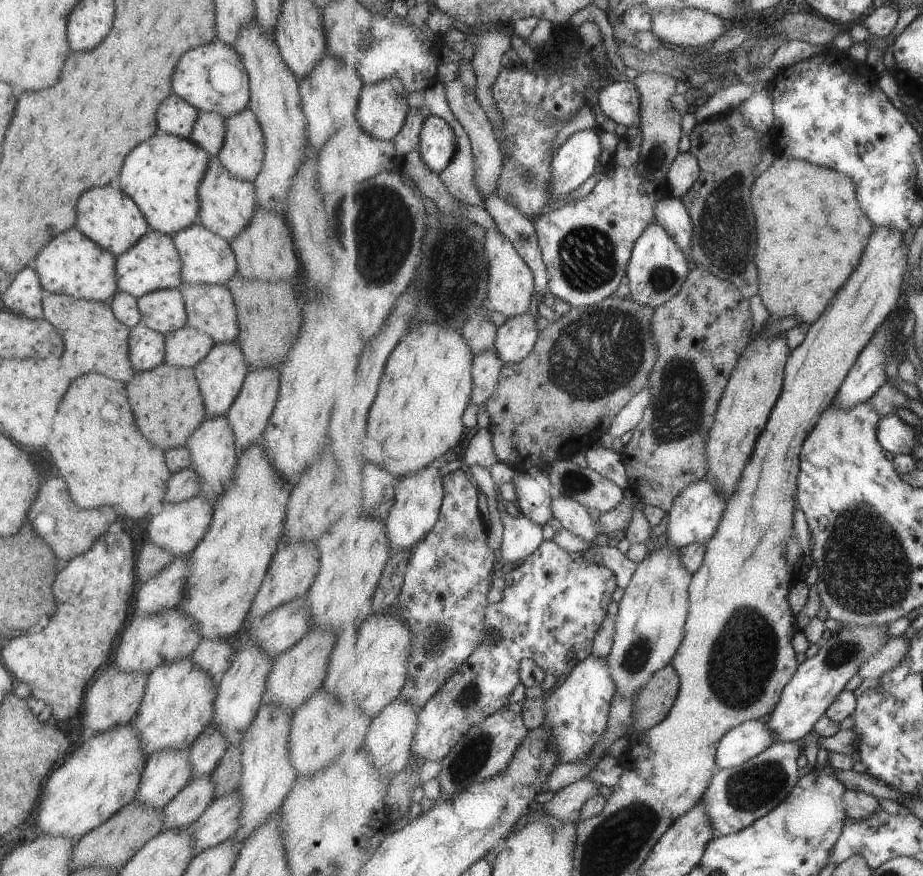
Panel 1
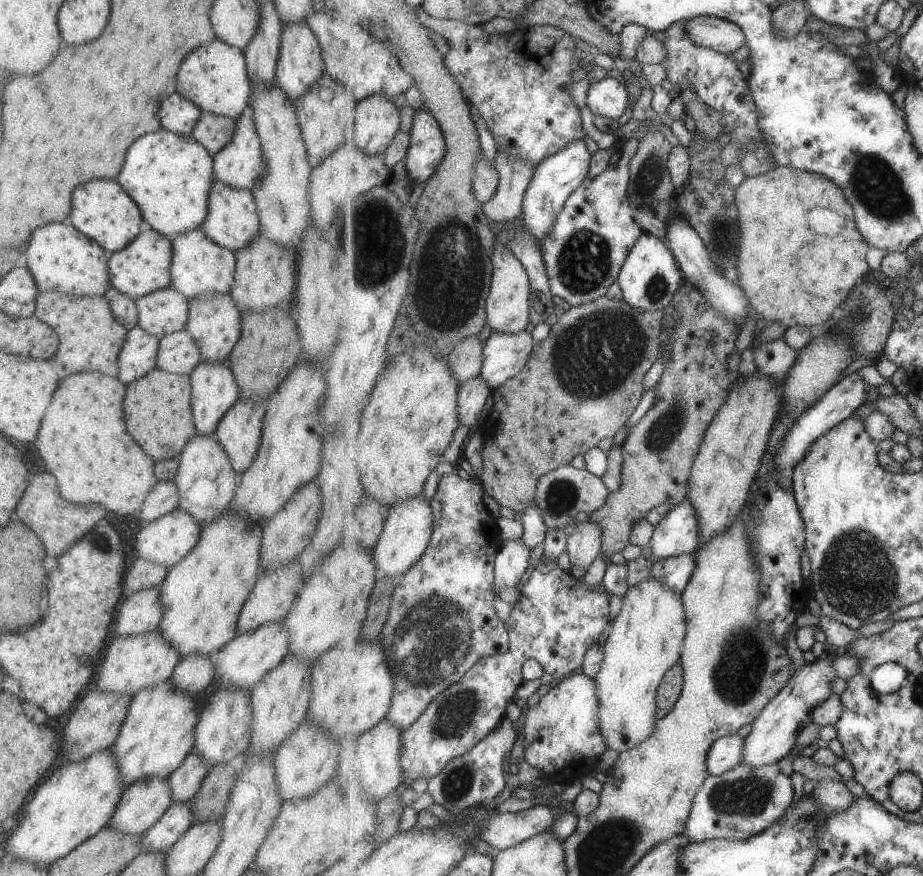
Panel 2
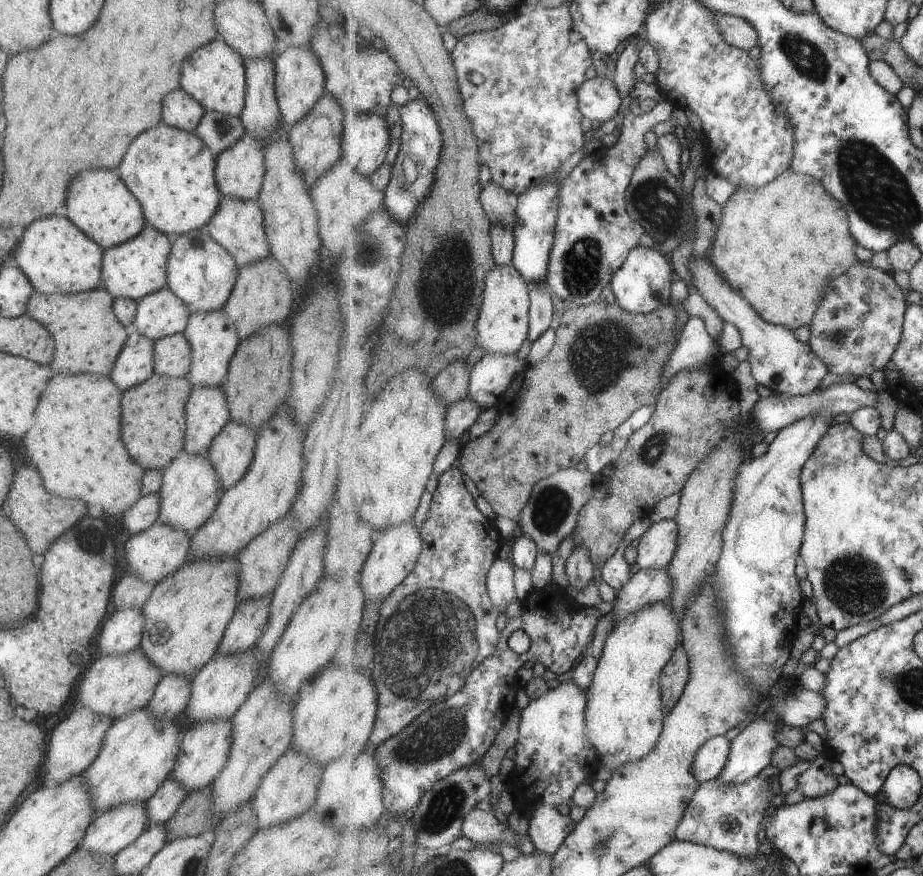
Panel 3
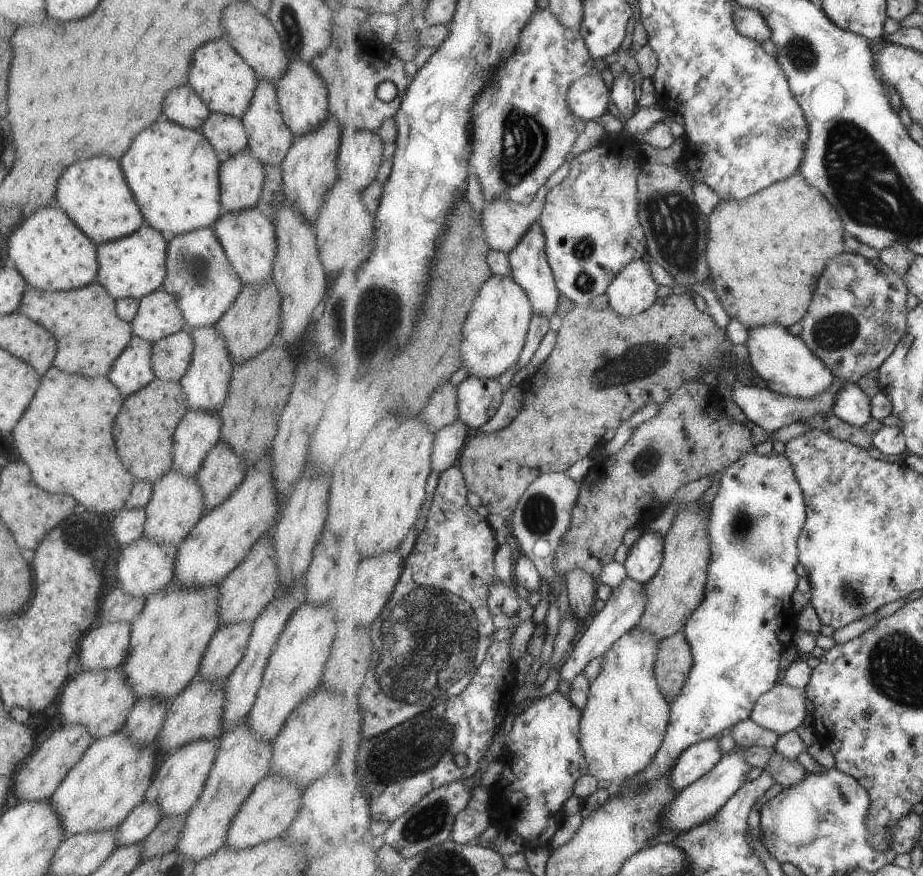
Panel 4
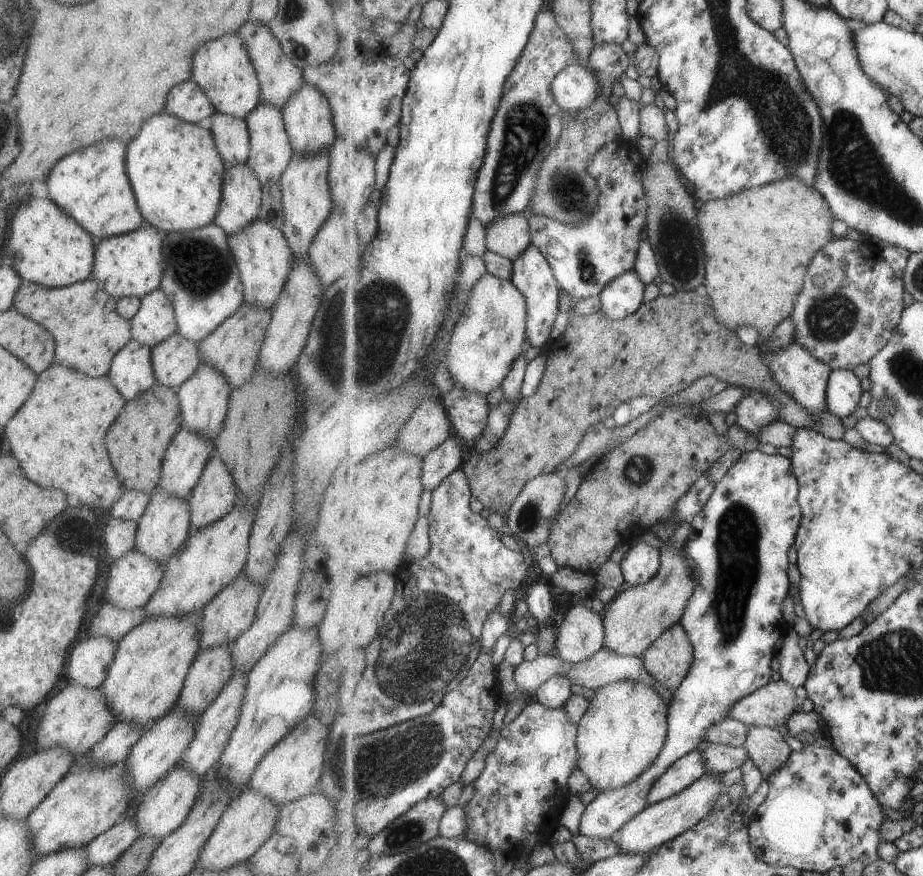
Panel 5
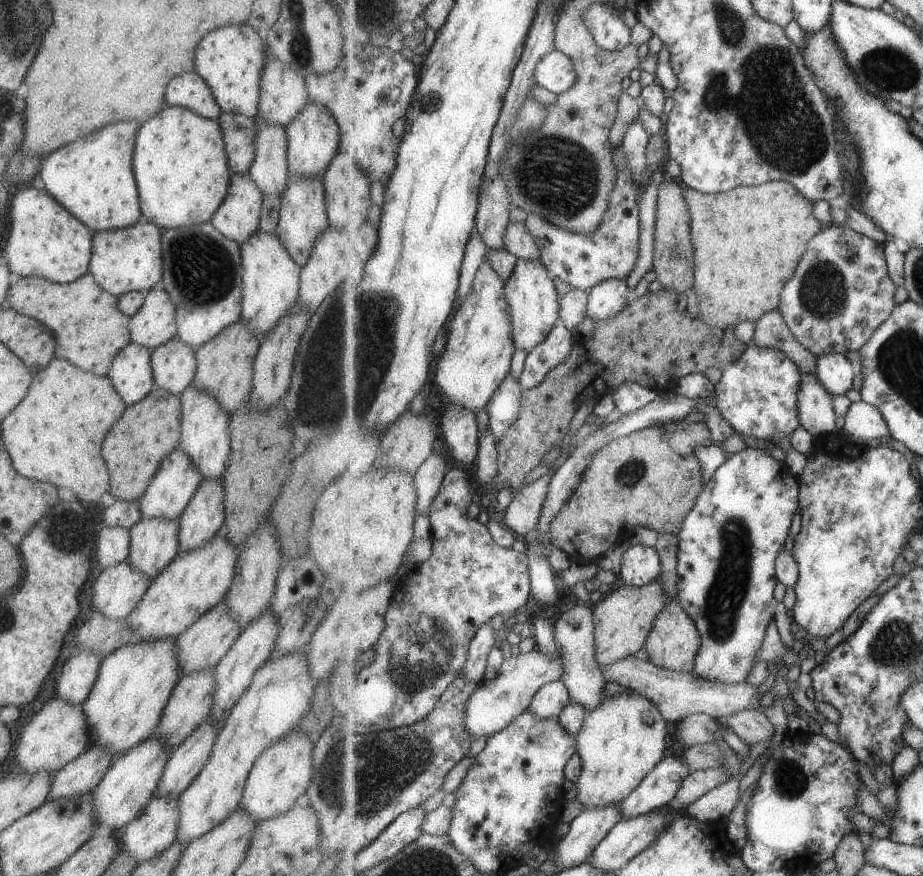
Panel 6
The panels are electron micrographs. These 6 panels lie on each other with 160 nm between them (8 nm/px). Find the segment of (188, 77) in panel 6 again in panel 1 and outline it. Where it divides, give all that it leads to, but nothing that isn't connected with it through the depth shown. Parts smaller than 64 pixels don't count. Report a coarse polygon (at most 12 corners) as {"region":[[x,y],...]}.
{"region":[[171,94],[157,108],[157,131],[187,139],[196,108]]}

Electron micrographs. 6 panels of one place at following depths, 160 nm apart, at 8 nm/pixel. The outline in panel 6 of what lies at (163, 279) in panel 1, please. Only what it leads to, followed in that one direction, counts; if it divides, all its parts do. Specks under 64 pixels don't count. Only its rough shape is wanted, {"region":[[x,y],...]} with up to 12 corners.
{"region":[[163,230],[93,232],[88,273],[117,297],[160,285]]}

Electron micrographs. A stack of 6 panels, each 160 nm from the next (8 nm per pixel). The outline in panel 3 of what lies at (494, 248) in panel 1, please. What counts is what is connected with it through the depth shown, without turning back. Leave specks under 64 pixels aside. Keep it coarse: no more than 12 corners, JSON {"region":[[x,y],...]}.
{"region":[[511,265],[488,274],[475,342],[519,352],[530,331],[530,284]]}

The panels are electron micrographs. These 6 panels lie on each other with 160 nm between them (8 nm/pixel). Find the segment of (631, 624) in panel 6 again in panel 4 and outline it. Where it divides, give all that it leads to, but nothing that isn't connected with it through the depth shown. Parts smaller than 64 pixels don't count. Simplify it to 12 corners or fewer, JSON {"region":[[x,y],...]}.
{"region":[[693,503],[665,538],[636,629],[661,641],[703,602],[709,511]]}

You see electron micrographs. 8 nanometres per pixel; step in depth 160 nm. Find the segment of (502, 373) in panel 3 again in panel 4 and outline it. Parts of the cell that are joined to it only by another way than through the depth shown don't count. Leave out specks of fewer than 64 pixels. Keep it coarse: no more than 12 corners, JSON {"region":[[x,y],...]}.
{"region":[[470,375],[457,388],[458,419],[479,431],[497,414],[497,378]]}

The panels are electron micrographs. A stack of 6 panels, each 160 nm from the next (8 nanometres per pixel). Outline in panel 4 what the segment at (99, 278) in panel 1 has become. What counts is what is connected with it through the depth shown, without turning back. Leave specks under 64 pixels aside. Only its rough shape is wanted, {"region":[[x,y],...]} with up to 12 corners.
{"region":[[57,207],[9,232],[28,287],[96,281],[96,245]]}

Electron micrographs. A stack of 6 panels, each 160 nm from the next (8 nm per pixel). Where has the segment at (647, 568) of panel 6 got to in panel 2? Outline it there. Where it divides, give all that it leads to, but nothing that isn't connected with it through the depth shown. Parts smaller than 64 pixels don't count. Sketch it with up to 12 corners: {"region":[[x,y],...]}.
{"region":[[685,499],[656,526],[651,554],[668,559],[700,548],[694,504]]}

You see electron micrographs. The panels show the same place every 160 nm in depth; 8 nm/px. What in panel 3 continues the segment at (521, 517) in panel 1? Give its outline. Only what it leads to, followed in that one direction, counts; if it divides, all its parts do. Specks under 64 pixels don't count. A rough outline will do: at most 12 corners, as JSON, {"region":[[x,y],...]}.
{"region":[[498,558],[488,589],[501,612],[515,600],[516,564]]}

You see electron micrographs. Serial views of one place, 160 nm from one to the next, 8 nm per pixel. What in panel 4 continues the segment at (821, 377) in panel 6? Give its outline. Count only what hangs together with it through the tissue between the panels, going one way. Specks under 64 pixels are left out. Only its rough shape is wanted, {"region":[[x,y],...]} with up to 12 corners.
{"region":[[843,381],[833,413],[848,424],[871,422],[871,398]]}

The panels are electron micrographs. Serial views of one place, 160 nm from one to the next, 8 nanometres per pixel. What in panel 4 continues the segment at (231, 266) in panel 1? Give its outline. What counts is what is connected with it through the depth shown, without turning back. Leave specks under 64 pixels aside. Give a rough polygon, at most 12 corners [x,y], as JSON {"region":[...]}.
{"region":[[211,227],[175,235],[162,289],[185,329],[215,325],[242,283]]}

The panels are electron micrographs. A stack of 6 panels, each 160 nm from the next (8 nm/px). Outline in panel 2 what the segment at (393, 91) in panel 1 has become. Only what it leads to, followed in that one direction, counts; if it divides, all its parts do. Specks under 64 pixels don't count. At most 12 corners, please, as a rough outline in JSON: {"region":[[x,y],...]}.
{"region":[[385,95],[358,103],[355,143],[383,154],[401,128],[401,112]]}

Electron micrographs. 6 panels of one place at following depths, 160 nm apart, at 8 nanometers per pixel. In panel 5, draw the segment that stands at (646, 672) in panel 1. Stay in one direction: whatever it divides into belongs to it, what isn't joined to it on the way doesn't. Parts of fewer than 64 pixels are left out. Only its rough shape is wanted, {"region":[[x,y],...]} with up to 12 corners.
{"region":[[599,688],[578,724],[578,766],[598,795],[661,756],[655,688]]}

